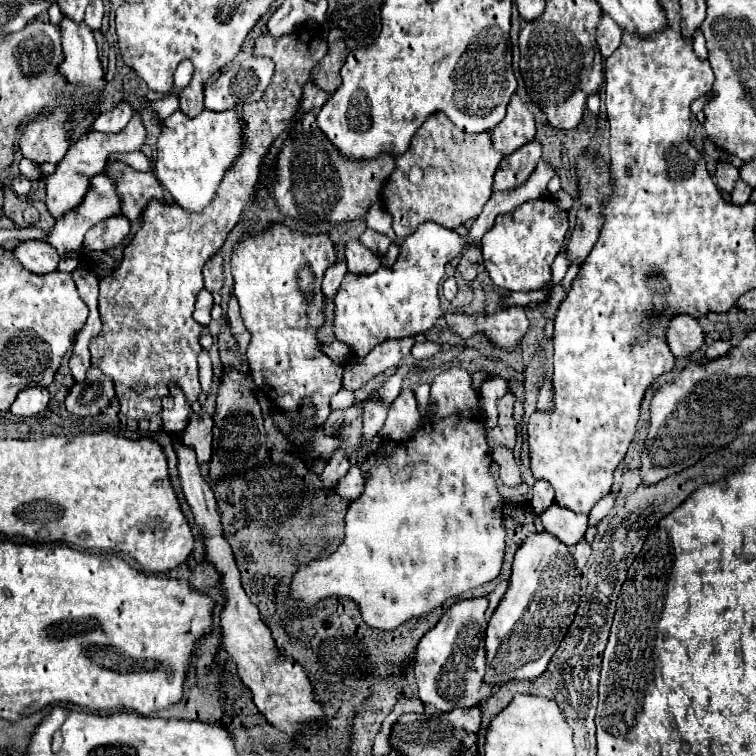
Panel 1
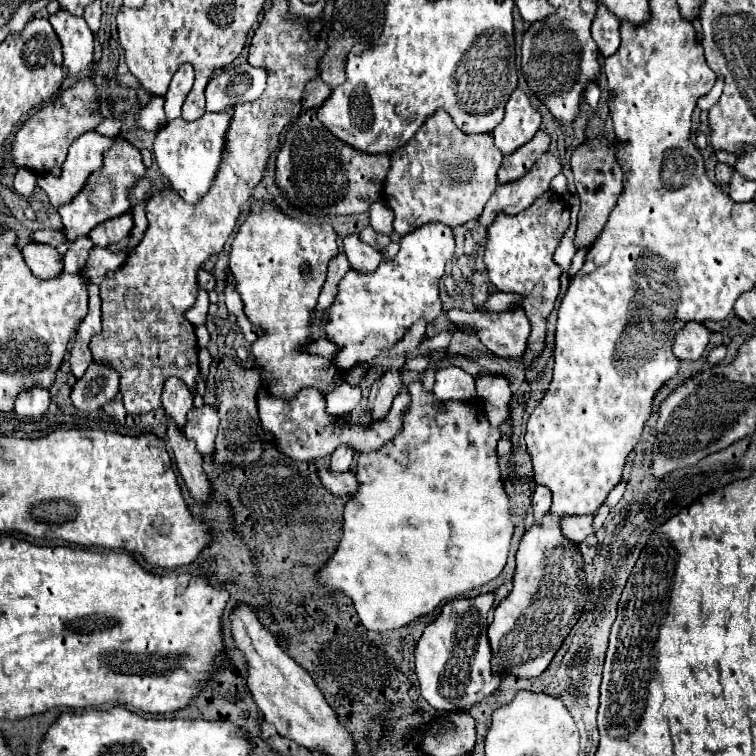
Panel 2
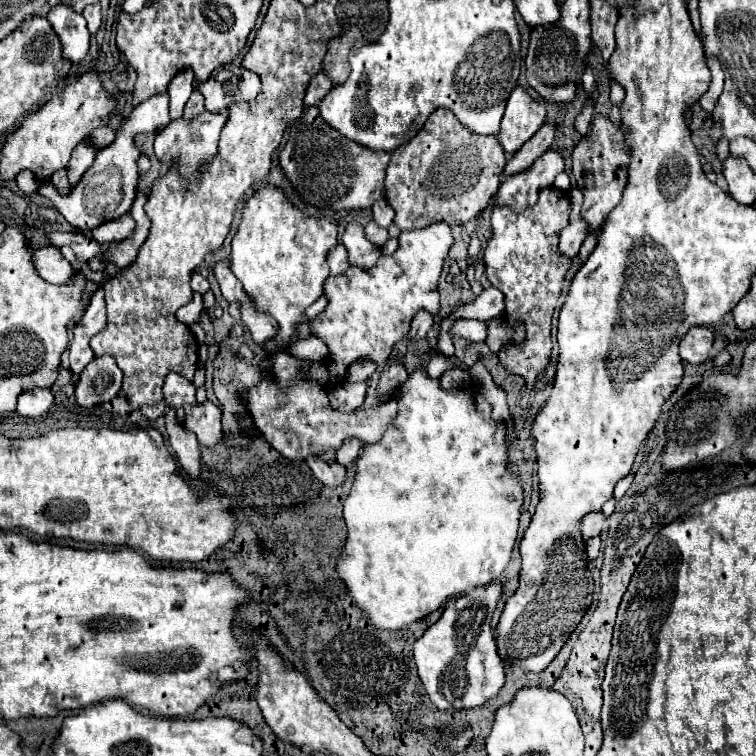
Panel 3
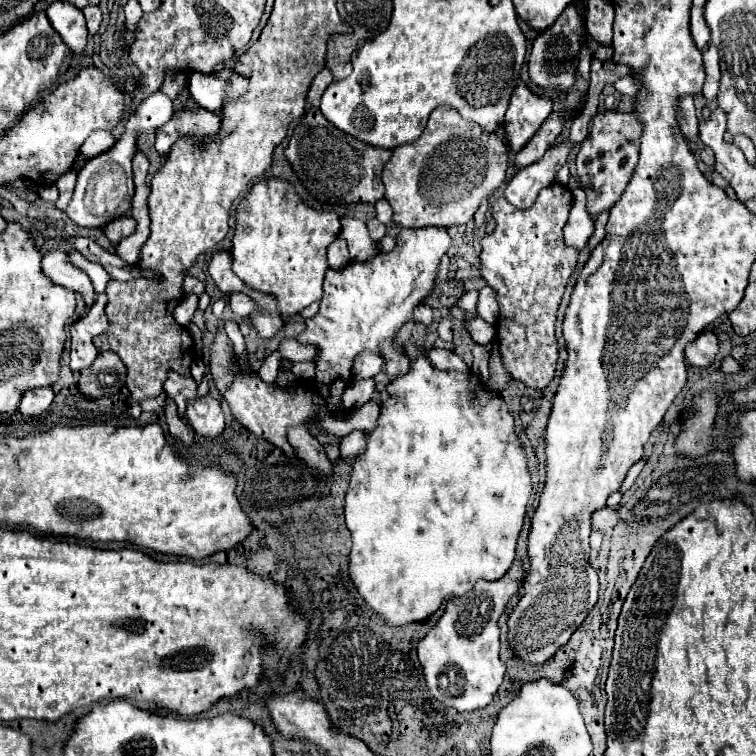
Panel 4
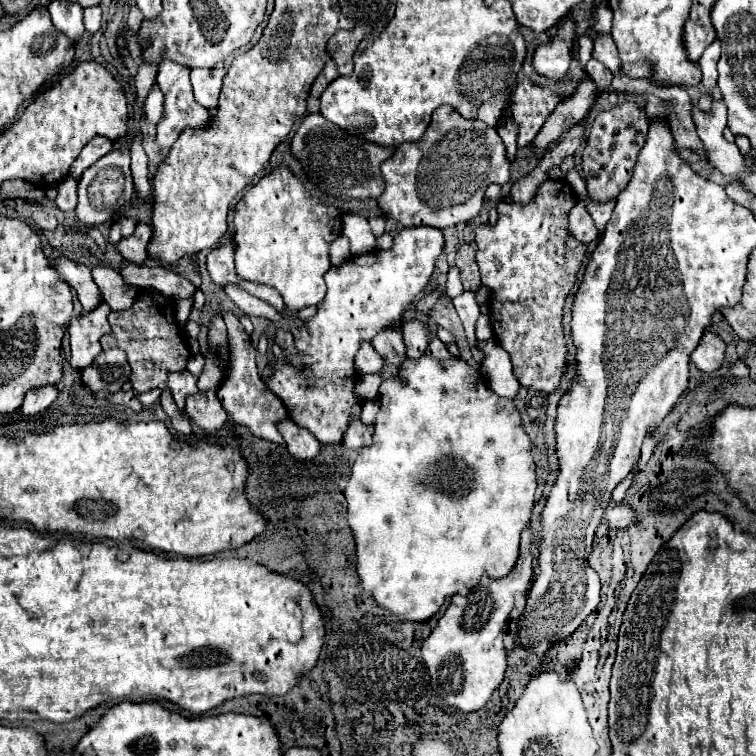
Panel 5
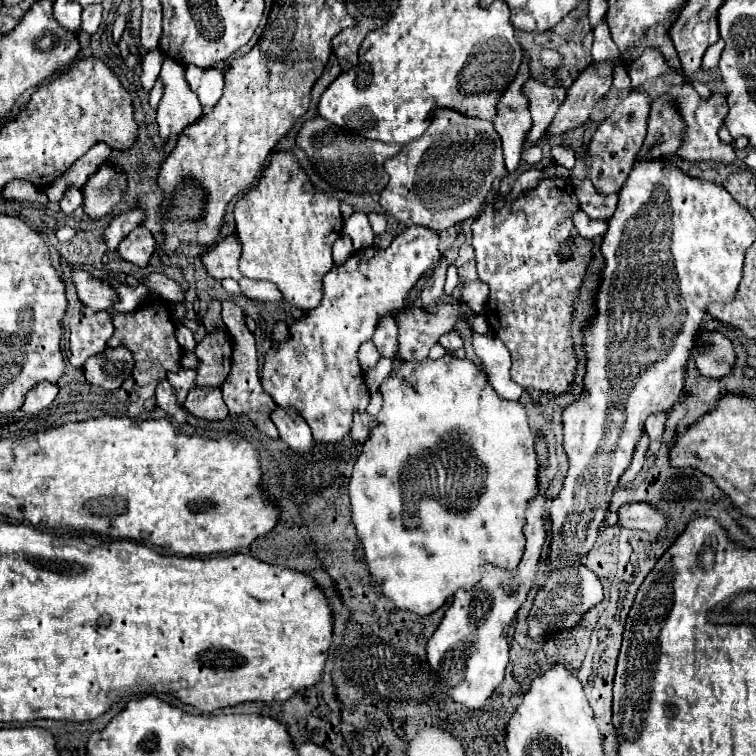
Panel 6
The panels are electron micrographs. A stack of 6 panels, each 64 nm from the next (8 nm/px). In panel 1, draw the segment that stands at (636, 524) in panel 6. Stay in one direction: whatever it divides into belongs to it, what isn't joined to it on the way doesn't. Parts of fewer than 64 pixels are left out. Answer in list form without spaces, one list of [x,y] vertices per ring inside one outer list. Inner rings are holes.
[[[552,504],[550,508],[542,510],[540,514],[536,514],[532,506],[512,506],[512,512],[516,512],[516,514],[528,512],[528,514],[532,514],[534,520],[538,516],[538,520],[544,526],[544,530],[552,532],[564,544],[580,542],[584,538],[584,532],[586,532],[588,514],[574,514],[572,510],[560,508],[558,504]]]

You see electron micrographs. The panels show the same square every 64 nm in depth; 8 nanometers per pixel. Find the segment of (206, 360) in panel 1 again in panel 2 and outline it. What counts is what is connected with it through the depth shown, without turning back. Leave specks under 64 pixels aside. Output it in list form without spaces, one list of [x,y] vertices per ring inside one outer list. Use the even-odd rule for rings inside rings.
[[[200,348],[198,352],[198,365],[205,382],[207,381],[211,363],[212,356],[209,351],[206,348]]]

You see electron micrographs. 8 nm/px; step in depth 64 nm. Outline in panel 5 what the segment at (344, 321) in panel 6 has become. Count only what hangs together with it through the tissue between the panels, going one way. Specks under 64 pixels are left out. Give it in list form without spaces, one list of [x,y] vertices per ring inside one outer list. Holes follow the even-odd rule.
[[[420,226],[420,228],[404,228],[404,230],[394,238],[394,244],[392,244],[390,250],[374,250],[374,252],[364,254],[364,256],[354,256],[354,258],[350,258],[348,262],[344,262],[342,266],[338,266],[338,268],[336,268],[336,266],[330,268],[330,270],[326,272],[326,276],[324,276],[326,286],[328,286],[328,292],[326,292],[326,296],[324,296],[324,300],[318,304],[318,312],[316,312],[316,316],[312,316],[308,322],[304,322],[304,326],[298,328],[296,334],[294,334],[294,344],[296,344],[296,348],[300,350],[300,356],[298,356],[298,358],[286,356],[284,362],[276,362],[274,356],[270,356],[270,362],[274,362],[274,368],[276,368],[276,370],[274,370],[274,376],[266,382],[266,386],[268,386],[268,388],[270,388],[278,398],[282,398],[282,402],[284,402],[286,408],[288,408],[288,412],[292,412],[292,420],[294,420],[296,424],[304,426],[306,430],[310,430],[310,432],[320,440],[320,443],[338,444],[339,442],[342,442],[350,418],[356,418],[358,412],[360,412],[360,408],[362,408],[362,400],[356,398],[356,394],[354,394],[356,378],[352,378],[352,374],[354,374],[354,354],[358,352],[360,344],[362,344],[362,342],[372,342],[372,338],[374,338],[378,332],[384,332],[384,330],[388,330],[388,328],[394,328],[394,324],[398,324],[398,322],[402,320],[404,312],[412,306],[414,298],[416,298],[416,296],[418,296],[418,294],[428,286],[430,276],[432,276],[432,272],[434,272],[436,258],[442,254],[442,250],[444,250],[444,234],[442,234],[438,228],[424,228],[424,226]],[[300,366],[306,368],[306,370],[304,370],[304,372],[298,372]]]

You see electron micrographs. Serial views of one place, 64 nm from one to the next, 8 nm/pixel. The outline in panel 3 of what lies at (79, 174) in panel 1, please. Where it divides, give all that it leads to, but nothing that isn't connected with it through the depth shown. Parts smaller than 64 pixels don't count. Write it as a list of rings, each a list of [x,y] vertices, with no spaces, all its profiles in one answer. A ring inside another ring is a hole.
[[[86,136],[86,140],[80,140],[80,144],[76,144],[76,148],[72,150],[68,168],[66,168],[70,190],[80,182],[80,176],[84,176],[84,172],[90,168],[96,152],[98,152],[98,148],[94,148],[94,144],[88,136]]]

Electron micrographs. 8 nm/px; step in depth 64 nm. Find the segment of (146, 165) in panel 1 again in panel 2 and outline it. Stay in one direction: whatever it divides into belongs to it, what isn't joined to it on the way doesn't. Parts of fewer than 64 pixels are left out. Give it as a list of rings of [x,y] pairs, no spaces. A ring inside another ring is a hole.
[[[122,140],[104,152],[104,166],[94,172],[90,178],[88,178],[88,184],[84,186],[84,190],[70,202],[70,204],[64,204],[58,214],[62,216],[62,224],[64,224],[64,242],[58,244],[58,252],[60,254],[66,254],[66,250],[80,238],[80,236],[86,236],[94,226],[110,220],[110,218],[116,218],[124,212],[128,212],[130,208],[130,202],[126,198],[126,192],[128,188],[140,178],[144,176],[146,172],[146,166],[142,162],[142,156],[140,156],[140,150],[134,148],[132,144],[124,144]]]

